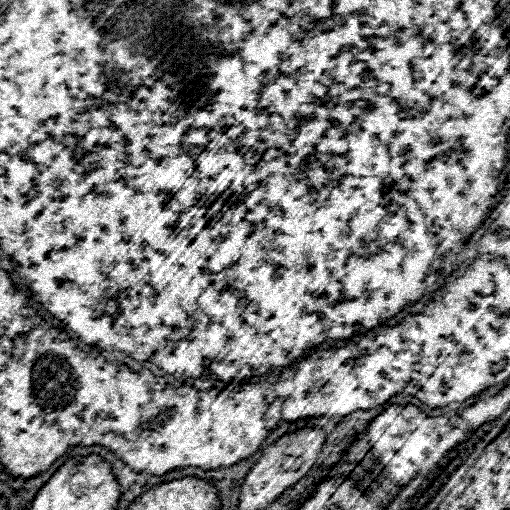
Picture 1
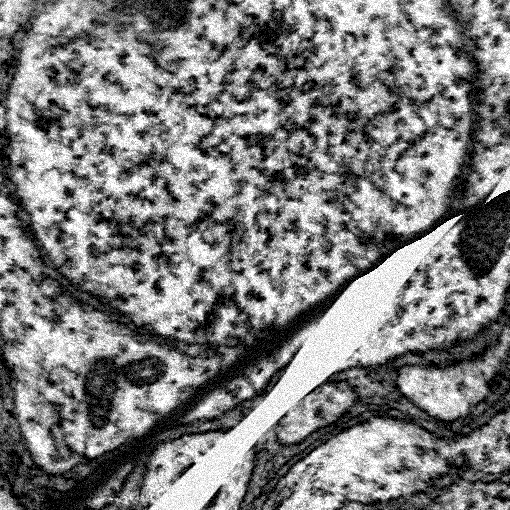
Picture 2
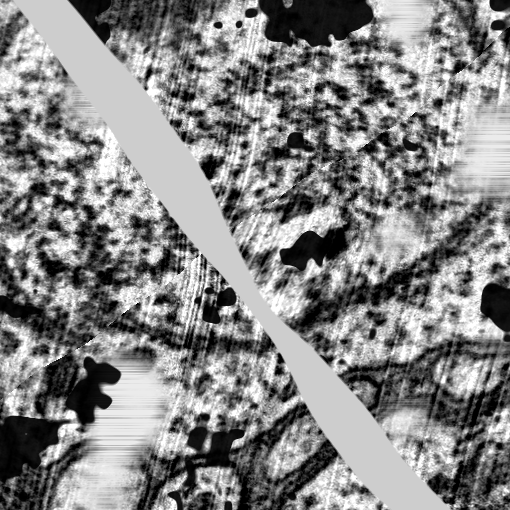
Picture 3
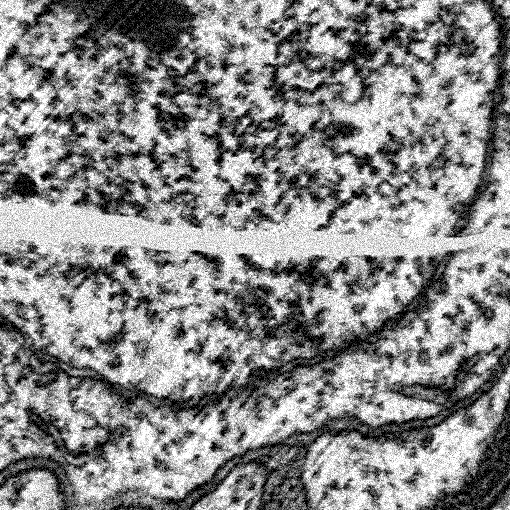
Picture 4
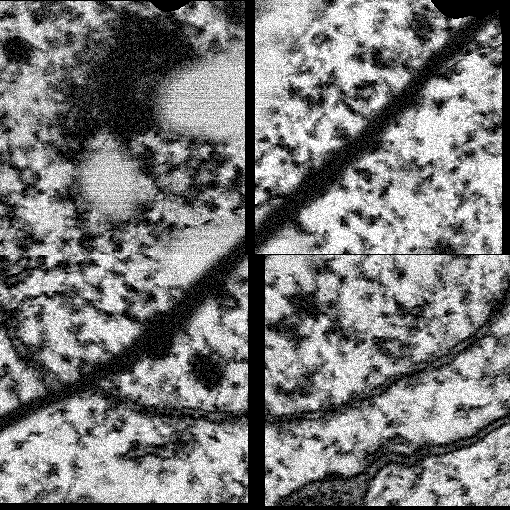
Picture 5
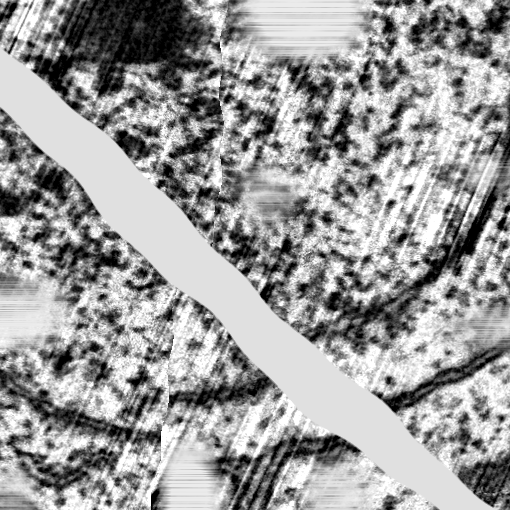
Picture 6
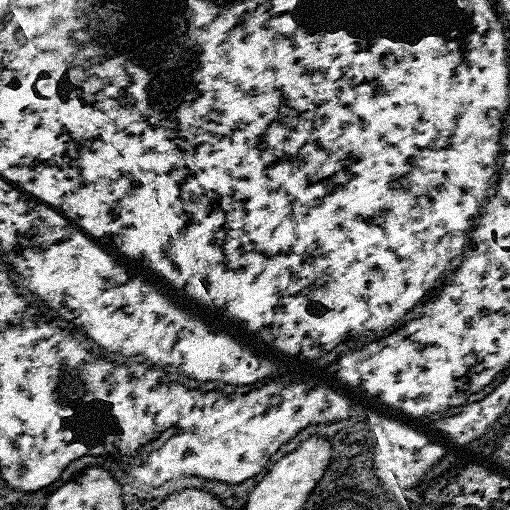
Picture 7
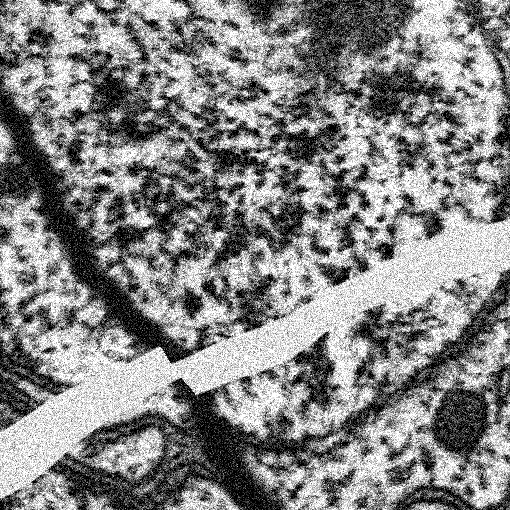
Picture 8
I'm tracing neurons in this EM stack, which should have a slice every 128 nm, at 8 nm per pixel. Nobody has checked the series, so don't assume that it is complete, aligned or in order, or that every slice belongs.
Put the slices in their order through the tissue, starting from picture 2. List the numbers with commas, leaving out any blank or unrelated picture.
2, 3, 8, 1, 7, 4, 6, 5

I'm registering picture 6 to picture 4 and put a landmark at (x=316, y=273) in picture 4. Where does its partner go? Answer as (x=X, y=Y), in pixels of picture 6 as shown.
(x=331, y=238)

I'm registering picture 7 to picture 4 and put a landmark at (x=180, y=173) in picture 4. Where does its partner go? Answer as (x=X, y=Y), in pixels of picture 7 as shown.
(x=195, y=201)

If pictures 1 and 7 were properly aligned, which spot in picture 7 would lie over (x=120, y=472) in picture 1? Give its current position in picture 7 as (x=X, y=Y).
(x=136, y=477)

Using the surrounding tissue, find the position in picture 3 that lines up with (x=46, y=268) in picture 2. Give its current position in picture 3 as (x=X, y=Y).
(x=27, y=293)

